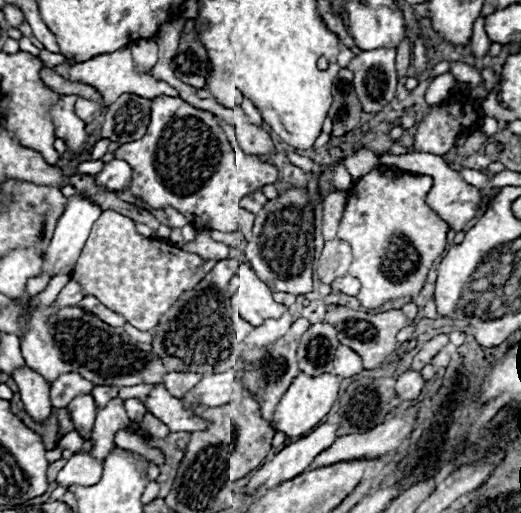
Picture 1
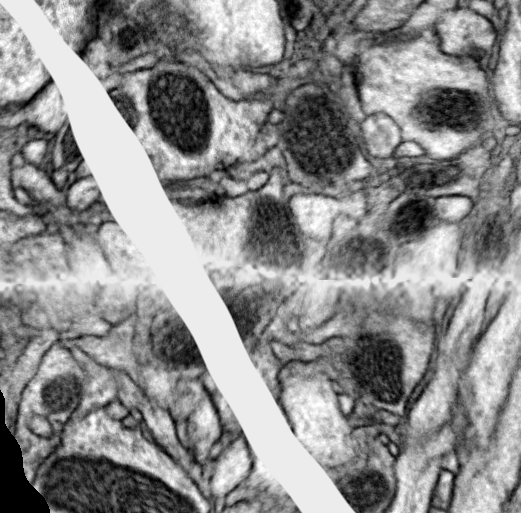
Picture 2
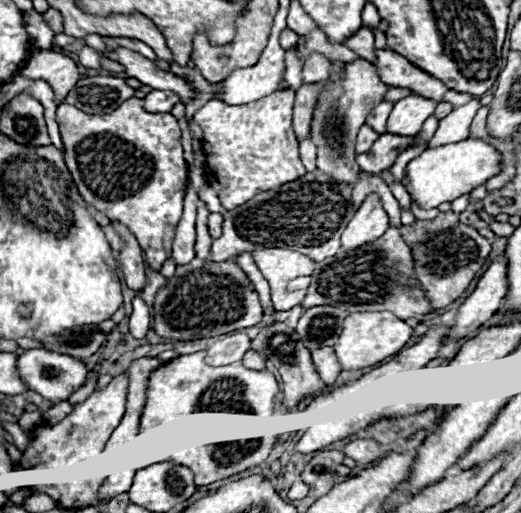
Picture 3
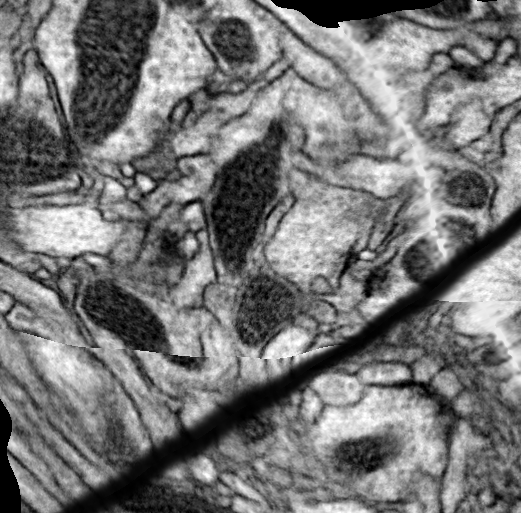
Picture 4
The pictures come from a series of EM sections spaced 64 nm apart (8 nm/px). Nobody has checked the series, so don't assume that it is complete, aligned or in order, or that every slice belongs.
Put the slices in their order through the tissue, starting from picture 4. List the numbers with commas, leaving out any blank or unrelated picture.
4, 1, 2, 3

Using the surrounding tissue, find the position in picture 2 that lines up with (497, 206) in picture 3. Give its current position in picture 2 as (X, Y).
(372, 436)

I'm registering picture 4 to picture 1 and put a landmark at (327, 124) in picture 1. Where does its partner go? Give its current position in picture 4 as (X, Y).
(479, 343)

